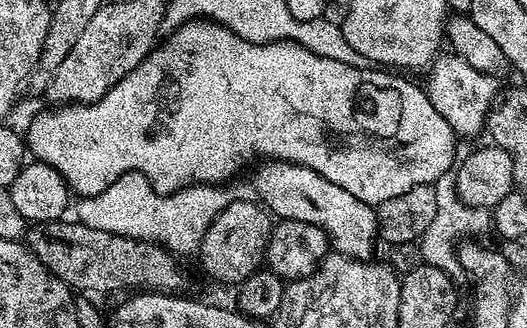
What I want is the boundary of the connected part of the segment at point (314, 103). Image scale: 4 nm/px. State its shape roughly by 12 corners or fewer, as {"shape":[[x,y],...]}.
{"shape":[[174,27],[94,103],[161,195],[256,155],[376,205],[454,166],[404,74]]}

